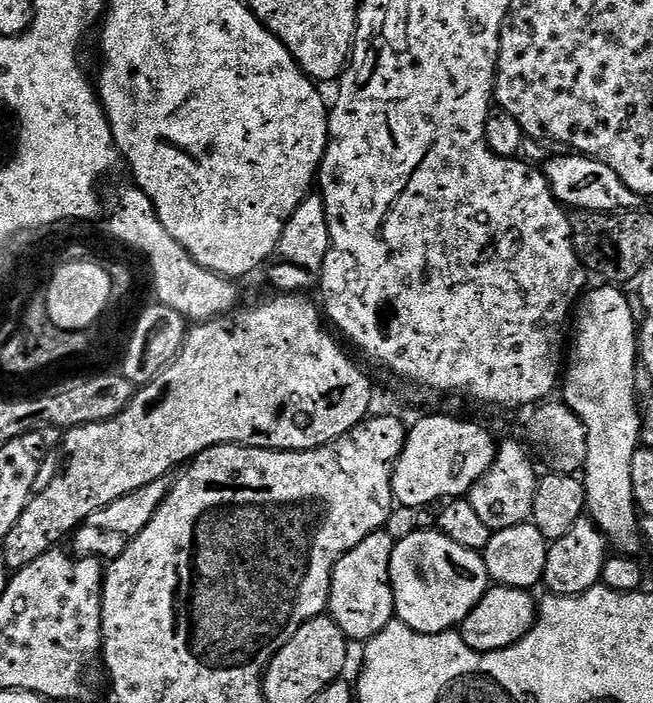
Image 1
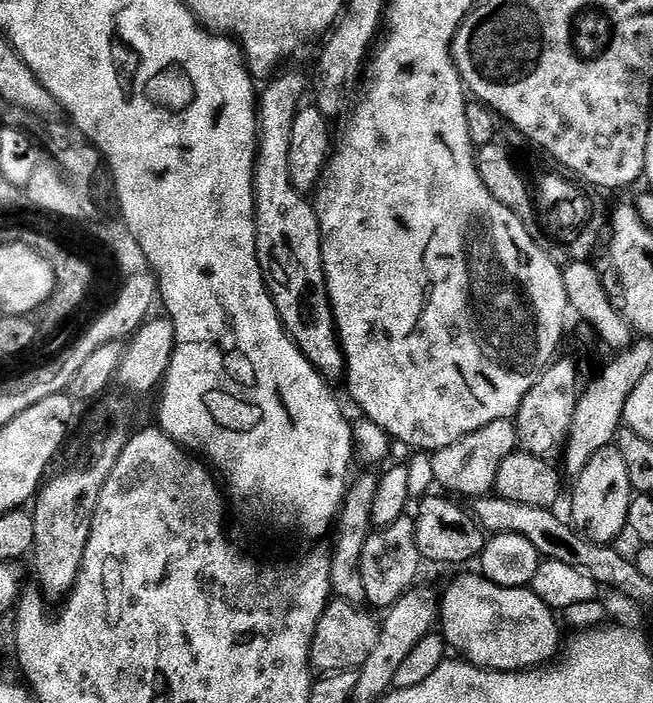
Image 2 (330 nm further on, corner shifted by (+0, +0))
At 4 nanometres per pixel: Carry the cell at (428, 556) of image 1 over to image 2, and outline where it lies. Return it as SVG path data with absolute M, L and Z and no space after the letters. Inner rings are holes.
M475 574L476 576L460 576L448 589L445 590L444 596L439 597L438 600L438 624L442 629L442 635L449 645L452 644L457 648L459 655L463 657L465 661L469 664L476 665L477 668L482 668L485 670L491 670L493 672L519 672L521 670L532 670L537 666L547 665L549 662L555 661L557 659L558 653L562 648L562 640L560 644L560 628L556 625L556 618L558 622L558 616L553 609L549 608L546 601L543 601L539 595L533 591L531 587L527 588L503 588L498 586L494 582L490 582L482 574Z

